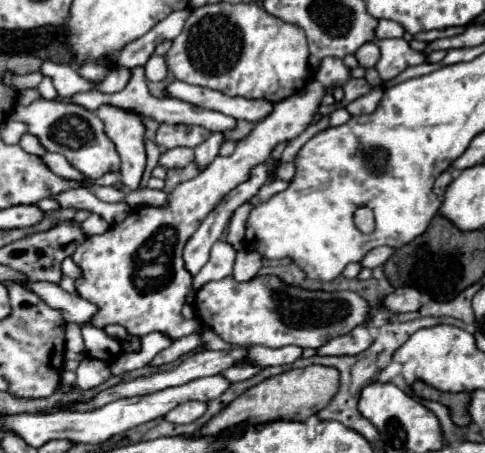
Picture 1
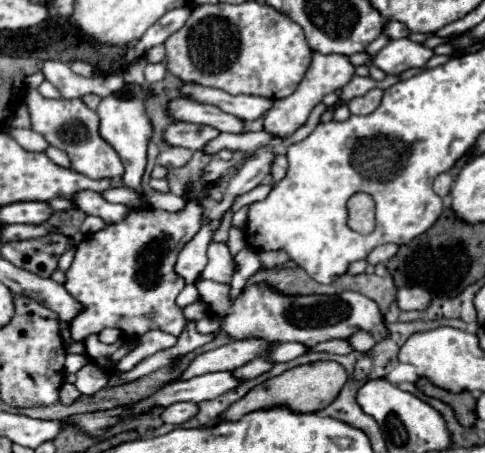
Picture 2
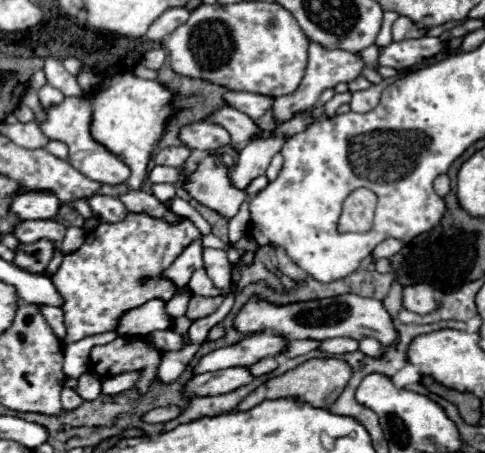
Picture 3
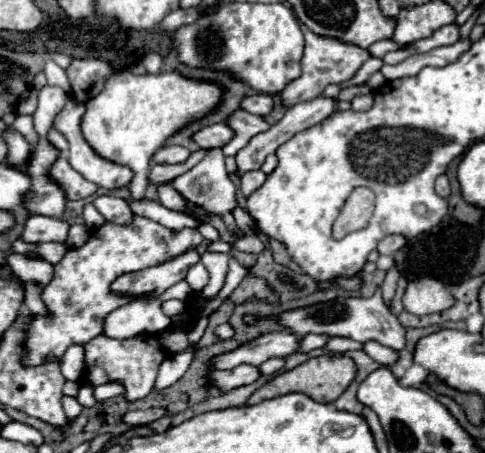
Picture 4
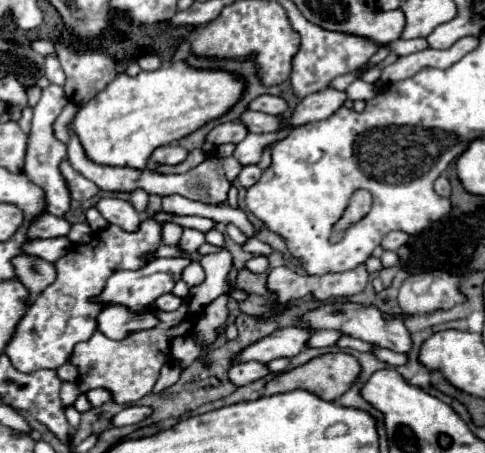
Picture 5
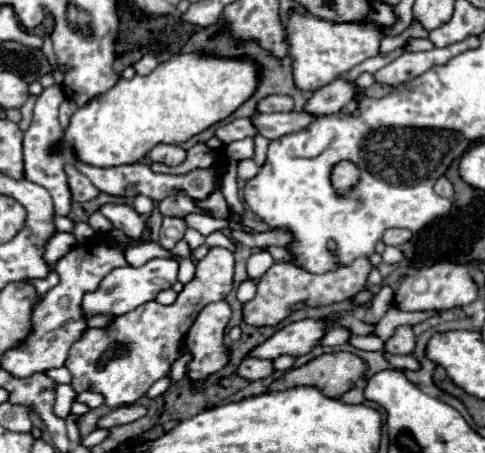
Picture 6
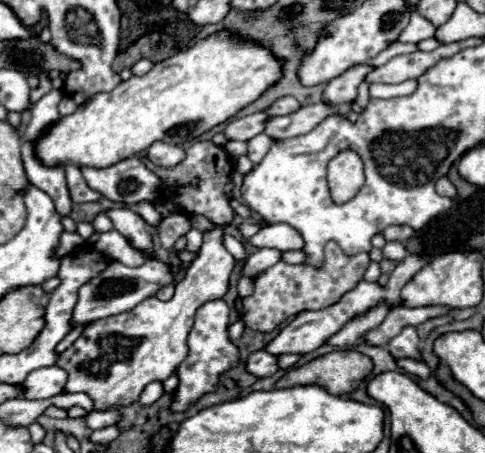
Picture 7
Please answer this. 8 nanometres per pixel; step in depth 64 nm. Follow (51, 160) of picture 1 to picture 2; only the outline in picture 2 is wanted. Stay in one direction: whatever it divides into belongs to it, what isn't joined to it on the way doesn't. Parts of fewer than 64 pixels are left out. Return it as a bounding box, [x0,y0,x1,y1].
[46,146,70,168]

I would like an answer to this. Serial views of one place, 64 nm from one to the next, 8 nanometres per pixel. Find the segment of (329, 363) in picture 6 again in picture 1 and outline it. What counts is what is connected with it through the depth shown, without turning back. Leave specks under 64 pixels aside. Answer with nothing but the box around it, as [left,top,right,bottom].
[198,364,340,436]

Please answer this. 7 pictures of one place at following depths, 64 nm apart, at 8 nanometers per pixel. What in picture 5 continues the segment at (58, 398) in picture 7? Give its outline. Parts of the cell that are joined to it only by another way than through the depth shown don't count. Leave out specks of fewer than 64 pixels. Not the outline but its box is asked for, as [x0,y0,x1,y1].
[86,388,110,406]

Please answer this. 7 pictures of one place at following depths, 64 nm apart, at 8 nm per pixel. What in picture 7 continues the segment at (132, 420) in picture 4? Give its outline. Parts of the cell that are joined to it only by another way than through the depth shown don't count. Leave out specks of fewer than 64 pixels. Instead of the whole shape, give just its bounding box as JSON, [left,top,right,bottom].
[84,410,120,430]

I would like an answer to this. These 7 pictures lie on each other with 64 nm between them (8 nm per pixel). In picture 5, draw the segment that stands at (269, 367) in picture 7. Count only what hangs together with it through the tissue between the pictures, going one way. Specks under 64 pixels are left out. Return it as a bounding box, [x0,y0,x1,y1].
[228,362,270,386]

